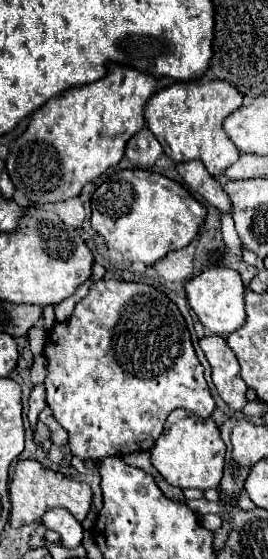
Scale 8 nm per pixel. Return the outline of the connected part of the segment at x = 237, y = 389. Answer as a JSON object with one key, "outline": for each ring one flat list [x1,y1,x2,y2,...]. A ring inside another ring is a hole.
{"outline":[[208,335,200,339,200,347,212,367,212,381,218,389,218,395,230,409,242,411,242,407,248,403,248,387,240,377,240,365,234,351,228,347,226,339,218,335]]}

